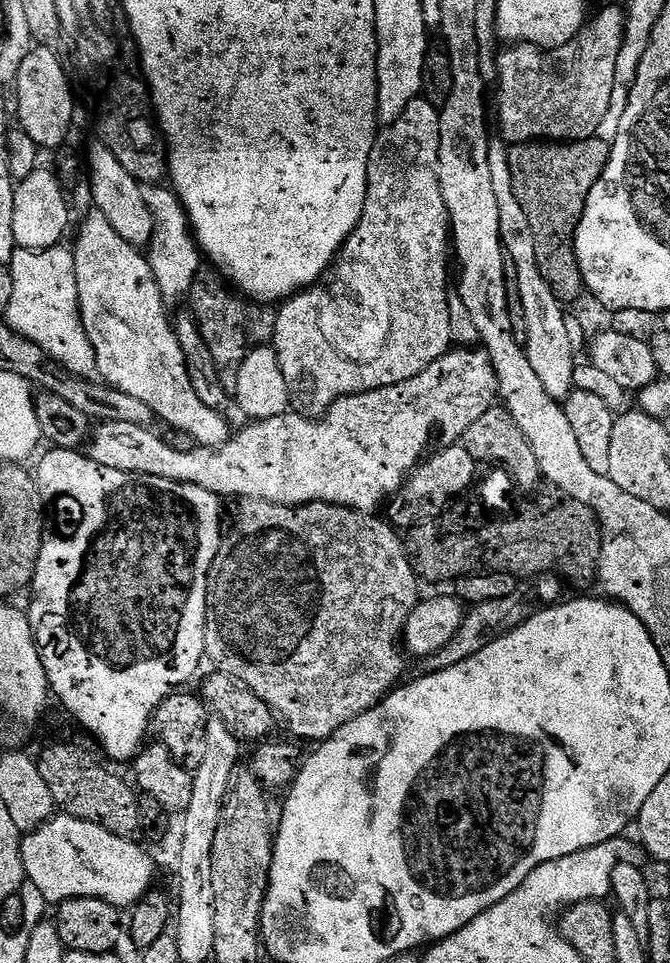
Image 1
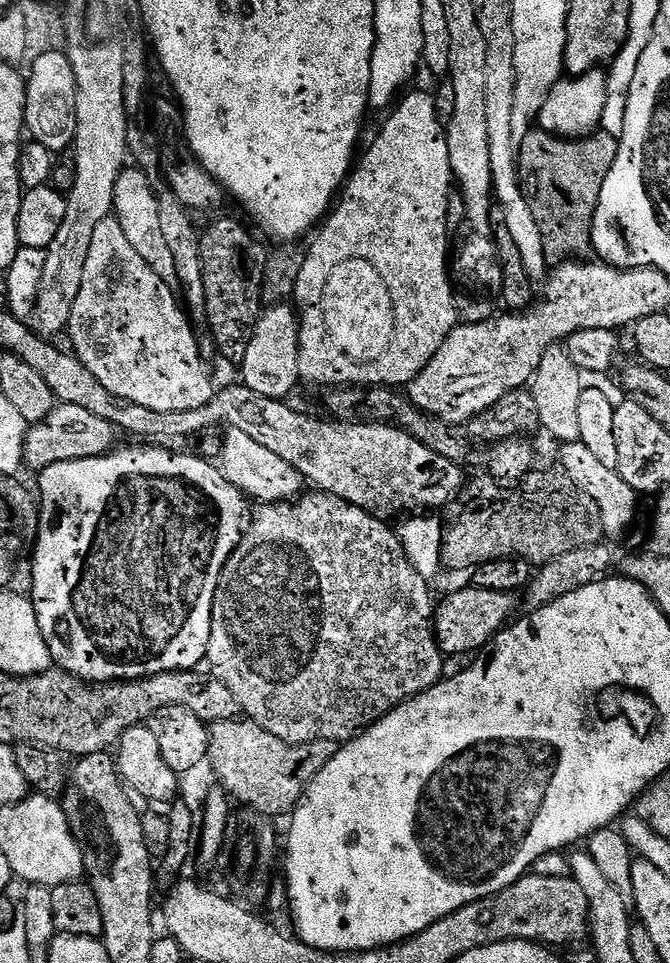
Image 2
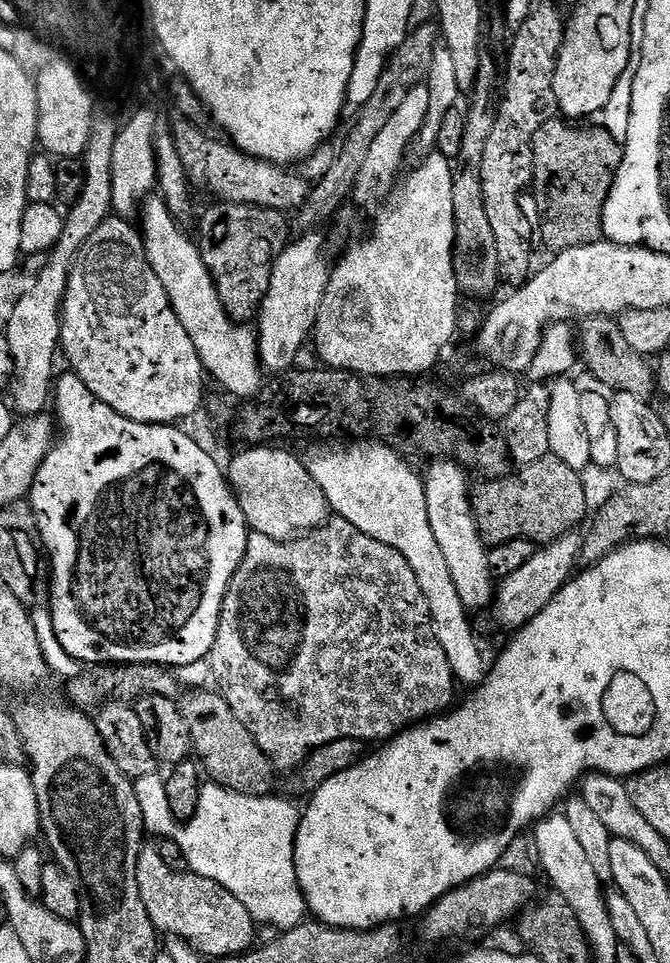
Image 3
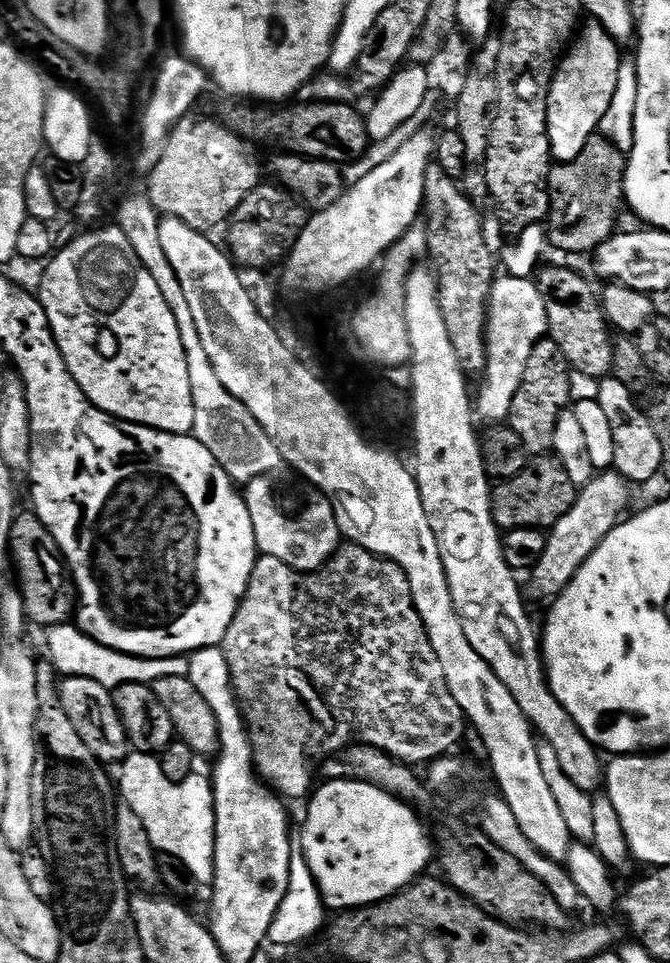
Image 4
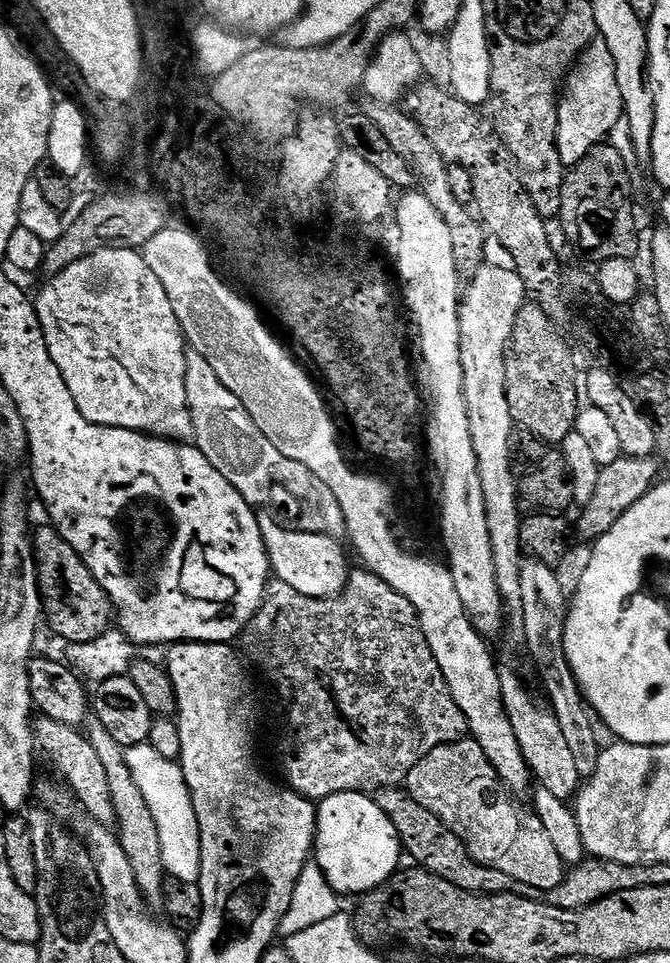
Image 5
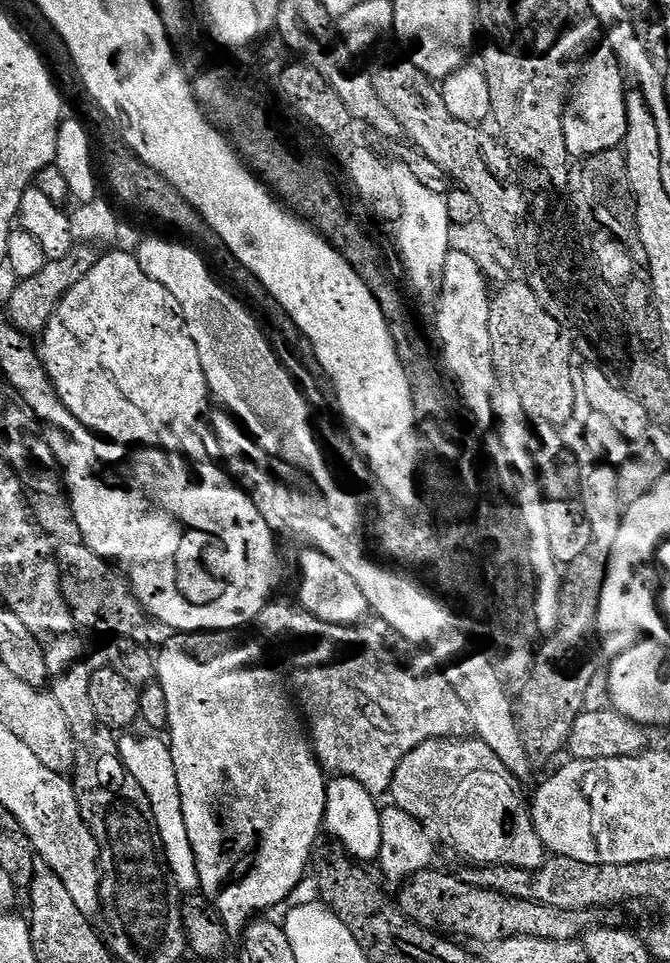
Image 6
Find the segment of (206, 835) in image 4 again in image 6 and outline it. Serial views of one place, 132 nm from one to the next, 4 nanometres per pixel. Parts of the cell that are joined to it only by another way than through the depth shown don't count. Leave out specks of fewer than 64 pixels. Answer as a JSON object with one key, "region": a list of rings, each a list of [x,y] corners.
{"region":[[[152,738],[156,740],[125,740],[119,741],[120,761],[124,764],[124,769],[128,772],[133,780],[138,782],[138,786],[142,786],[142,790],[146,794],[146,798],[150,802],[150,806],[154,810],[154,822],[158,826],[158,834],[160,841],[164,847],[164,854],[168,861],[170,875],[177,885],[181,884],[185,889],[185,893],[192,894],[197,891],[198,877],[196,875],[196,859],[192,857],[192,847],[190,846],[190,834],[186,834],[186,822],[182,818],[182,798],[178,794],[178,778],[174,770],[174,762],[172,761],[172,749],[167,743],[160,738]]]}

